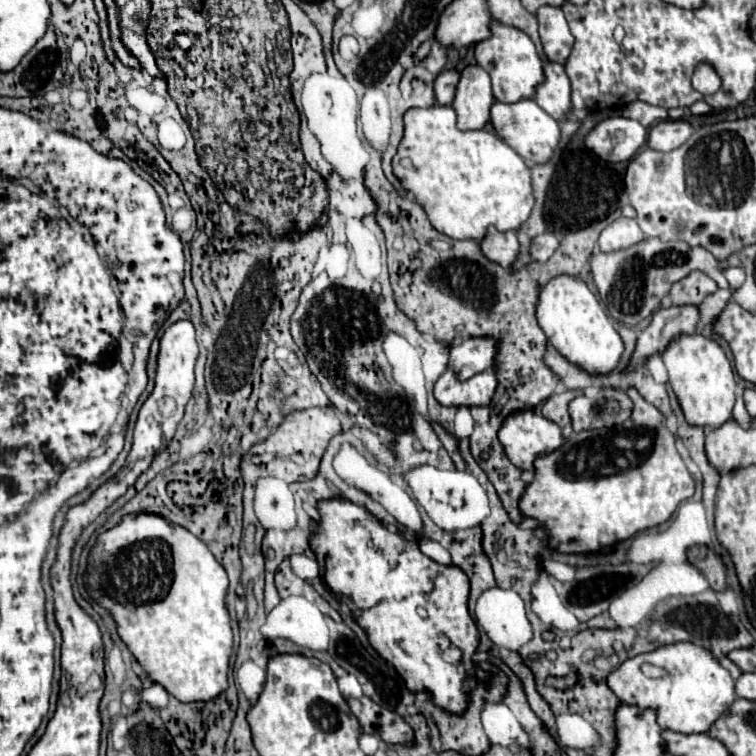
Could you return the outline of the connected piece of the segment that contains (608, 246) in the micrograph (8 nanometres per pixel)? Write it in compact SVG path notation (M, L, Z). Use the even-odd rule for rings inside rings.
M619 217L617 221L613 221L611 225L607 225L601 231L599 251L601 253L613 253L613 251L629 249L641 241L645 241L645 233L639 229L637 221L627 219L627 217Z

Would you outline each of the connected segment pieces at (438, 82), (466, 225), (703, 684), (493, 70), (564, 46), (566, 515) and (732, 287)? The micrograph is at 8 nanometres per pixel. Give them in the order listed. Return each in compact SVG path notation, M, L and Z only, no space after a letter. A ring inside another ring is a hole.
M449 69L443 71L437 79L435 79L435 97L439 105L451 105L453 97L455 97L455 89L457 83L461 79L461 73L457 69Z
M435 105L405 113L405 135L393 157L393 171L423 205L431 225L459 241L483 241L491 225L499 231L517 231L535 205L531 171L519 153L485 129L459 131L451 107Z
M689 641L663 645L651 653L625 659L615 671L609 673L607 685L623 703L635 703L637 707L657 711L657 721L661 721L661 727L677 733L707 733L719 717L731 715L731 705L737 699L735 679L719 663L713 651ZM643 663L665 669L665 675L657 679L647 677L641 671Z
M493 23L491 37L477 43L475 59L489 73L493 83L493 95L501 103L517 103L523 99L533 99L537 93L537 87L545 81L543 61L537 55L533 41L525 33L509 25Z
M545 5L537 11L537 21L539 21L539 35L543 41L545 55L549 57L549 61L565 65L573 49L575 37L569 31L563 11L557 7Z
M629 389L629 397L635 397L635 407L623 425L573 433L561 449L535 461L535 481L525 489L521 513L541 521L549 533L549 545L559 553L599 551L617 539L629 539L647 527L661 525L681 501L691 499L695 493L693 477L677 451L675 435L665 425L665 415L635 389Z
M729 265L723 267L723 275L729 281L729 291L737 291L745 281L745 269L741 265Z

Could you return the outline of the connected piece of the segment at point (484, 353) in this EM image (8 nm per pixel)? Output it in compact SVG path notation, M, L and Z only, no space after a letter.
M471 337L451 347L449 365L455 369L457 377L469 379L491 369L497 363L497 355L499 341L495 337Z

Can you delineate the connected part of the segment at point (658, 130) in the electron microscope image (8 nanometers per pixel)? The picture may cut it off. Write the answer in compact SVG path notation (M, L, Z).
M661 121L649 131L647 147L655 151L673 151L683 145L693 133L693 127L687 121Z

